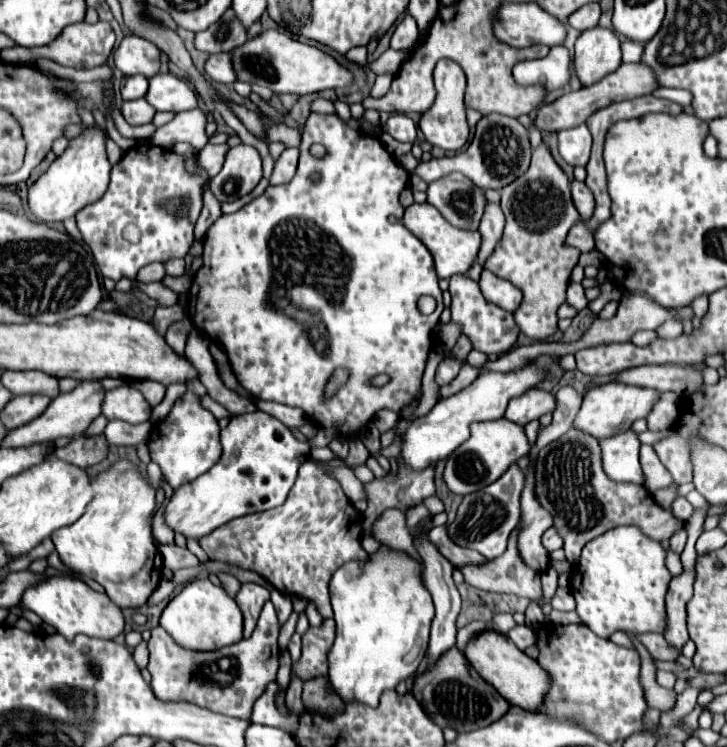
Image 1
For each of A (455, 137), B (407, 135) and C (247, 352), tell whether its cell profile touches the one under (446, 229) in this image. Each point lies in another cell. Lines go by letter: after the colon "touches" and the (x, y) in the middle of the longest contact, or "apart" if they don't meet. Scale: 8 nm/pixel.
A: apart
B: apart
C: touches (421, 242)

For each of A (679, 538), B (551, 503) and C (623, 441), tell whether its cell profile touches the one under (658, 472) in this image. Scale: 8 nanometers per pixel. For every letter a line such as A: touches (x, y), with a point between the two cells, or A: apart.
A: apart
B: touches (647, 489)
C: touches (641, 465)

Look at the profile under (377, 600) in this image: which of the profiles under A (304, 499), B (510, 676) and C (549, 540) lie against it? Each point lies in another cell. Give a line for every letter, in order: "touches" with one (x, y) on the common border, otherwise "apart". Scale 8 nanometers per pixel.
A: touches (331, 577)
B: apart
C: apart

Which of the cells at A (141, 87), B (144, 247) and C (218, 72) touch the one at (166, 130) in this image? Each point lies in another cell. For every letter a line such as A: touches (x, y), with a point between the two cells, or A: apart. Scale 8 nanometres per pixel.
A: apart
B: touches (156, 144)
C: apart

